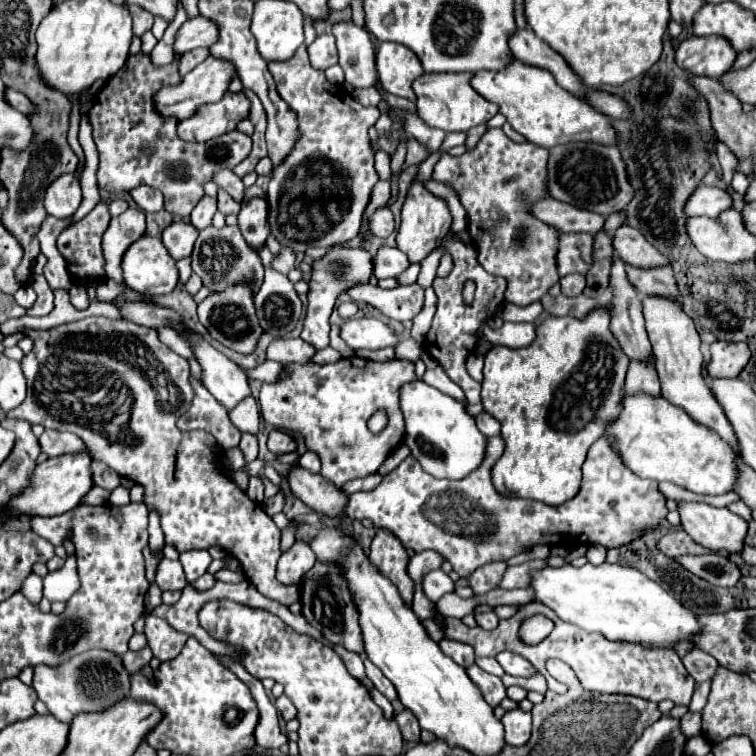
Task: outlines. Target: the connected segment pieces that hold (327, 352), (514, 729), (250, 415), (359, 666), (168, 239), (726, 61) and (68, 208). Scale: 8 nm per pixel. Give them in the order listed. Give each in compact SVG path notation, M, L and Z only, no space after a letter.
M330 346L319 350L311 359L312 362L323 365L337 362L342 358L341 354Z
M520 708L506 712L502 716L502 724L504 724L504 740L510 746L524 746L530 738L530 730L532 730L532 714L530 712L522 712Z
M252 396L244 398L244 402L240 402L240 406L236 406L236 410L230 410L230 420L234 422L234 426L240 432L248 432L252 436L258 436L260 414L258 414L256 400Z
M334 646L334 650L336 650L336 654L340 654L340 658L344 660L344 666L348 668L348 672L350 672L354 678L366 676L366 674L364 674L364 664L362 664L362 660L360 660L358 654L352 654L352 652L344 650L342 646Z
M176 220L162 232L162 244L174 260L182 260L190 256L196 238L198 238L198 230L186 220Z
M690 36L676 50L676 64L694 76L720 78L726 74L738 52L722 36Z
M64 174L52 186L48 186L44 196L44 208L54 218L70 218L82 202L82 190L80 182L74 178L74 174Z

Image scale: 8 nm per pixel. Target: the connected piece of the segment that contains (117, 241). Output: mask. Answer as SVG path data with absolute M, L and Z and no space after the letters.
M128 208L124 214L110 220L110 226L102 236L102 250L106 260L104 270L108 278L122 282L120 262L122 262L124 250L128 250L130 242L140 238L144 230L146 230L146 218L144 218L144 212L138 208Z

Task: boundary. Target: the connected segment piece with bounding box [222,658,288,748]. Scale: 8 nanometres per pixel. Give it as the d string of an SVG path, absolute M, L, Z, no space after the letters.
M222 658L224 664L228 664L238 678L244 680L244 684L248 684L248 688L252 690L252 696L256 698L256 704L260 706L260 722L256 726L256 744L264 746L264 748L280 748L282 744L288 742L286 734L282 734L280 726L278 726L278 710L276 706L270 702L270 698L264 692L264 686L258 678L254 678L250 672L246 672L246 668L240 666L232 666L232 662L228 662L226 658Z

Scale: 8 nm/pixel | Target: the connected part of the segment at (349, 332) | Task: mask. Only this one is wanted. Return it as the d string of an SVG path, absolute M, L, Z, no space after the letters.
M350 318L340 326L340 338L352 348L368 348L368 350L380 350L386 346L396 346L398 338L396 334L374 318Z

